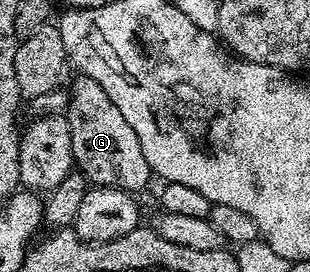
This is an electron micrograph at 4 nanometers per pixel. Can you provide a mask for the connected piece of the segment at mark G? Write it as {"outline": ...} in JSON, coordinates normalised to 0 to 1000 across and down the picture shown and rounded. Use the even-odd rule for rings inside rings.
{"outline":[[[252,276],[219,338],[216,438],[245,629],[261,632],[290,680],[316,691],[381,691],[442,713],[452,691],[474,688],[487,636],[474,581],[461,581],[461,537],[448,537],[448,493],[410,463],[410,434],[384,419],[371,375],[345,360],[332,316],[290,279]]]}

